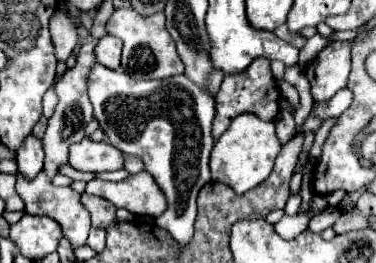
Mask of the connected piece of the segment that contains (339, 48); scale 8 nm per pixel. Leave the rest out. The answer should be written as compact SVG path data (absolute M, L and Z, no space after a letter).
M348 42L326 44L304 70L312 86L314 100L316 102L330 100L338 90L346 88L350 74L350 44Z

